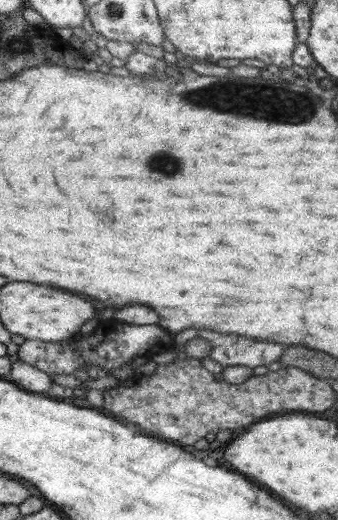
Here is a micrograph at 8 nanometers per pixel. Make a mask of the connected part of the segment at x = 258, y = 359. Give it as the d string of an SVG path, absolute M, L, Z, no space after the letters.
M198 329L199 337L211 343L210 359L223 367L245 365L250 367L268 366L280 361L284 345L256 341L250 337L238 337L228 333L214 333L210 329Z

